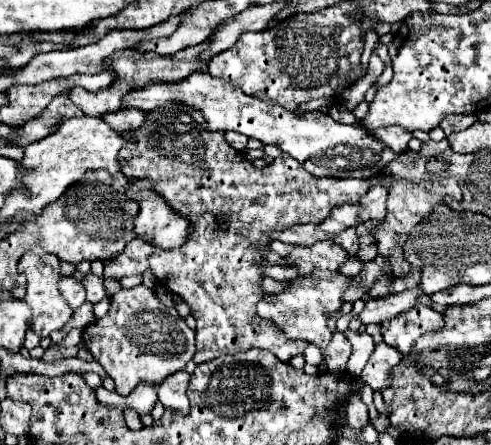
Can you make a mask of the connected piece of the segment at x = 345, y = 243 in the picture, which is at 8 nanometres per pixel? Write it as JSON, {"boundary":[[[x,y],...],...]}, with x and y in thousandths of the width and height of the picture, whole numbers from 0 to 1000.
{"boundary":[[[717,512],[692,521],[692,526],[680,530],[676,539],[680,539],[684,548],[692,548],[713,575],[725,575],[725,566],[729,566],[729,530],[725,530],[725,521],[721,521]]]}

